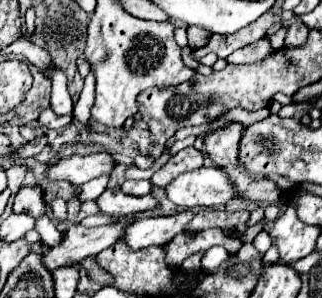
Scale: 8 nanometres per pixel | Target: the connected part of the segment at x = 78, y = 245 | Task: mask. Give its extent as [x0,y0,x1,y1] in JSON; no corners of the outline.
[42,219,130,271]

